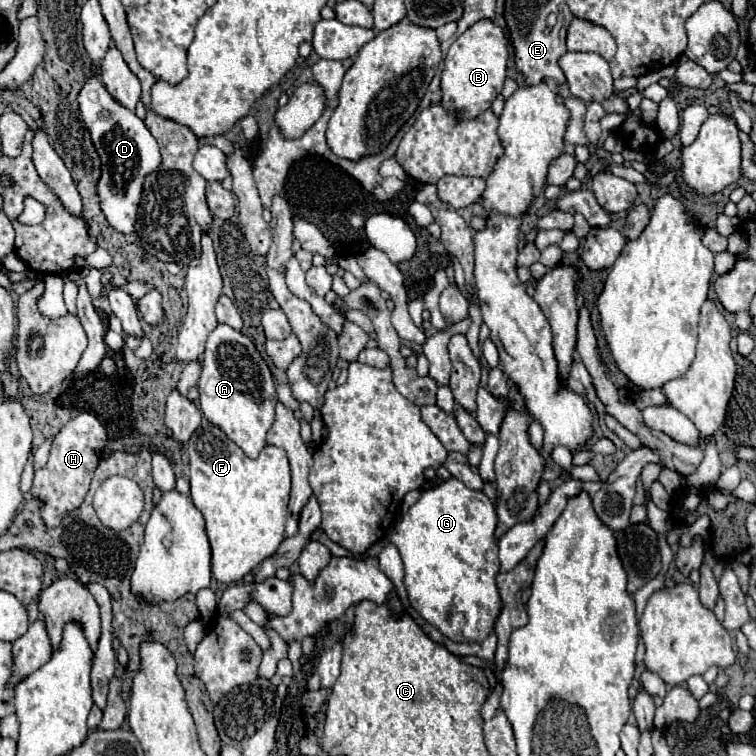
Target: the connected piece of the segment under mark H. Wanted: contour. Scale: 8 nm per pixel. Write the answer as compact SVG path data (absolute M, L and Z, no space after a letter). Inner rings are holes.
M82 412L76 418L68 420L60 432L54 436L48 464L34 474L34 486L32 496L38 496L44 500L42 506L42 518L46 526L54 528L62 522L64 514L78 508L90 488L90 480L94 476L94 470L98 466L100 454L106 446L106 428L100 424L100 420L90 414Z

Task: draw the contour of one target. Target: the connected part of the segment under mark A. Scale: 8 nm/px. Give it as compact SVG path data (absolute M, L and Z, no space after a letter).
M218 324L208 336L202 364L198 382L202 414L236 442L248 458L256 458L266 446L266 432L274 422L274 406L278 400L276 384L266 362L248 336L226 324Z

